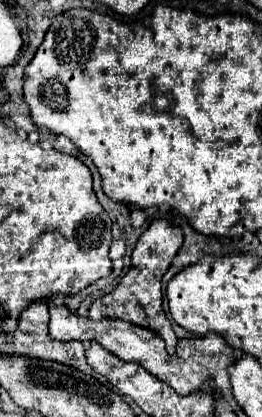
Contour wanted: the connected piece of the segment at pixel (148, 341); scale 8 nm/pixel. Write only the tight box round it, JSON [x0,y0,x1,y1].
[45,299,235,397]

